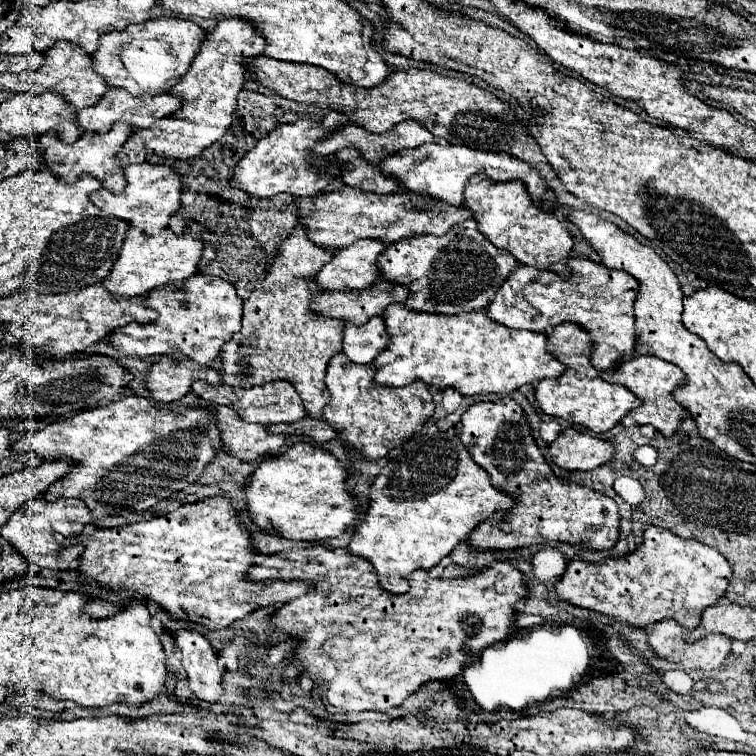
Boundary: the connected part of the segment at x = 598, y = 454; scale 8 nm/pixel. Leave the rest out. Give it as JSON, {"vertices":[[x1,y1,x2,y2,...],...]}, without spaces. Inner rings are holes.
{"vertices":[[568,428,550,444,550,454,562,468,592,470,610,462,610,456,614,456,614,446,612,442,596,438,588,432]]}

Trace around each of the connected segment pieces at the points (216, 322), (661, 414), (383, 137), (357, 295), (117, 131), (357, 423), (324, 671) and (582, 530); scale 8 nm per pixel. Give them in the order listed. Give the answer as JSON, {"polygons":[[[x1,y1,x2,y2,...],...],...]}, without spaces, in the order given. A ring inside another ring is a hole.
{"polygons":[[[194,274,180,288,162,286,148,294,146,306,158,310,158,320,148,324,128,324,110,336,110,342,126,356,154,356,182,352,196,362,208,364,218,358,222,346,242,326,242,298,236,294,234,284,220,276]],[[624,356,616,368,610,368,610,370,604,370,602,372,602,378,606,382,616,382,616,384,622,384,626,386,632,394,636,394,638,398,642,398,642,406,634,408,630,414,632,418,636,420,636,424,650,424,654,426,662,436,672,436,678,426,682,424,682,418,686,416,686,410,682,404,678,404,674,400,674,390,684,386,686,384,686,374,676,366,676,364,670,364,666,360,660,360,656,356]],[[414,120,400,122,398,126,382,134,368,132,366,128,356,124,348,124,340,128,336,134,346,138,350,146,366,152,368,162,374,162,374,164,398,154,404,148,418,148,422,144,434,142,434,134]],[[380,280,364,290,332,290,322,292,322,296,314,298,310,308,320,310,322,316,342,318,352,324,364,324,372,316,380,316,390,304,404,302,410,290,402,284]],[[116,122,116,126,112,126,108,132,104,132,104,134,88,134,86,132,74,144,64,144,62,138,54,132,42,134,38,138,38,144,44,148,46,168,50,168,54,174,58,174,62,178,62,182,74,182,74,178,80,178,82,174,92,174,104,184,104,188,122,192,126,186,126,176,124,176,124,168,118,160,118,152,132,134,134,134,134,128,130,124],[60,166,66,166,70,170,60,170]],[[344,352,332,356,326,372,330,404,324,408,324,420,340,432,342,440,360,450,368,460,386,456,392,448,400,446,404,440,416,434,434,414,432,394,422,380,416,380,410,386,394,388,376,384,374,374,374,364,354,364,346,358]],[[290,548,282,554,272,554,272,560,274,566,252,566,250,578,314,578,314,586,304,596,274,610,274,624,300,640,296,646,300,672,308,674,314,682,322,678,328,686,328,704,340,712,388,710,400,706,430,680,456,678,466,668,468,658,478,658,486,646,506,640,514,632,514,618,518,614,514,604,528,598,526,578,510,562,494,562,492,568,468,578,432,578,428,570,416,570,410,576,410,590,406,594,388,594,382,590,374,566,366,558,348,554,346,548]],[[512,398,472,404,460,420,462,440,470,446,474,462,488,470,494,486,514,496,516,504,506,512,508,522,498,522,498,514,482,522,472,534,470,544,478,550,512,550,540,542,568,542,584,548,612,548,620,538,618,504,606,494,588,486,564,482,556,476,542,456,524,410]]]}

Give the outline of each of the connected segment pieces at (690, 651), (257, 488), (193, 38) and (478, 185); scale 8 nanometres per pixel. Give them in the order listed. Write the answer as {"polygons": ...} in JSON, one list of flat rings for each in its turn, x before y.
{"polygons":[[[662,620,650,626,650,646,666,660,682,664,686,670,720,668,732,650,732,638,708,634,702,640,686,642,684,628,676,620]],[[298,442,288,452,264,460,246,484,248,512,252,520,290,540,326,540,342,536,360,516,358,498,346,488,348,470,328,450,310,442]],[[164,16,148,20,144,24,128,26,120,32,110,32,100,38,100,46,94,52,94,70,104,76,110,86,126,88,134,96,142,94,164,94,168,92,190,68,194,54,200,52,200,46,206,38,206,32,192,20]],[[478,174,470,178,464,190,464,204,470,206,470,210,474,212,482,234,486,234,486,238,490,238,494,246,514,254,520,264,554,270,562,278,568,278,572,274,566,262,574,250,576,238,562,226,554,212,538,208,538,204,530,198,530,192,526,192,522,180,494,182,484,174]]]}

